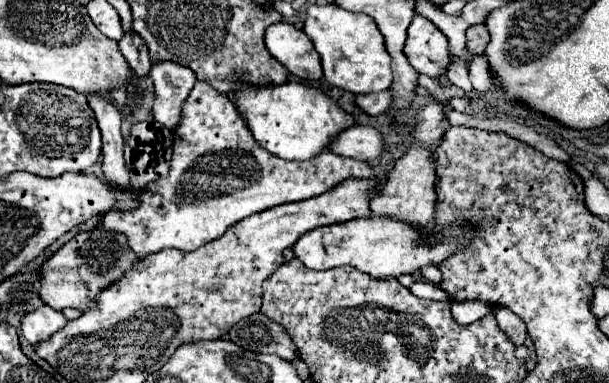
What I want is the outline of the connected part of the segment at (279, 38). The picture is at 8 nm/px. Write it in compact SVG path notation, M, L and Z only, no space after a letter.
M280 21L268 27L264 33L264 43L270 55L280 61L292 75L308 81L322 77L320 57L312 47L312 41L294 25Z

